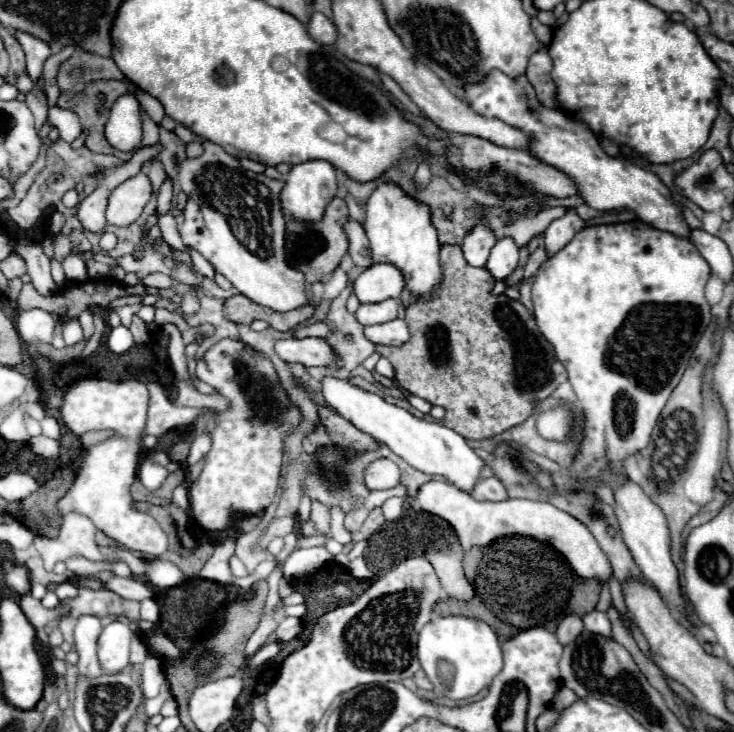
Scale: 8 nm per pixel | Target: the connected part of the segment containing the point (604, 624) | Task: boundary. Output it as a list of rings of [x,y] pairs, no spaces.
[[[592,611],[592,613],[584,615],[582,621],[584,621],[584,629],[588,633],[592,633],[592,635],[604,635],[606,639],[612,639],[612,625],[610,625],[608,615]]]

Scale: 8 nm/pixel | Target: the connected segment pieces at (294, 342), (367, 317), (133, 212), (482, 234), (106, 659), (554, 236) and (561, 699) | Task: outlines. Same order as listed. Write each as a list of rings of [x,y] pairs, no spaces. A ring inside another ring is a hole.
[[[284,339],[276,343],[276,353],[286,363],[300,363],[304,367],[332,367],[338,361],[336,351],[326,339]]]
[[[386,299],[380,303],[372,303],[372,305],[360,305],[360,309],[356,311],[356,319],[362,325],[380,325],[380,323],[388,323],[396,317],[398,317],[396,299]]]
[[[138,173],[136,177],[130,177],[128,181],[120,183],[108,197],[106,221],[116,227],[132,225],[150,201],[150,191],[150,181],[144,173]]]
[[[476,225],[476,227],[472,229],[472,233],[470,233],[470,235],[464,239],[464,243],[462,243],[464,259],[466,259],[472,267],[484,267],[494,245],[496,245],[494,233],[492,233],[488,227],[484,227],[484,225]]]
[[[122,621],[104,627],[98,639],[98,661],[106,675],[116,675],[128,667],[132,629]]]
[[[568,211],[562,219],[556,219],[550,223],[550,227],[546,229],[544,233],[544,243],[546,243],[546,255],[552,257],[556,255],[560,249],[564,249],[572,237],[584,229],[586,223],[574,213],[574,211]]]
[[[562,687],[556,695],[554,695],[554,701],[552,701],[552,707],[554,709],[558,709],[558,711],[562,711],[562,709],[566,709],[566,707],[570,707],[574,701],[576,701],[578,697],[570,691],[570,689],[566,689],[566,687]]]

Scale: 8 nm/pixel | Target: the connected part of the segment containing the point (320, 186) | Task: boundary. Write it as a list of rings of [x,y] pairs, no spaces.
[[[306,161],[294,165],[286,175],[286,185],[280,193],[282,211],[290,215],[290,219],[300,219],[300,223],[316,223],[316,219],[324,217],[324,207],[336,195],[336,169],[328,161]]]

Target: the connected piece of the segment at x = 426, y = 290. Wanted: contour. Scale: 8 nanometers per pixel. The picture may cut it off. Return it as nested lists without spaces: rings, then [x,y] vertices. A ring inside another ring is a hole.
[[[382,183],[368,199],[364,229],[372,245],[372,261],[398,267],[406,279],[406,289],[416,299],[430,299],[442,281],[442,265],[438,257],[440,243],[430,223],[428,207],[406,197],[396,185]]]

